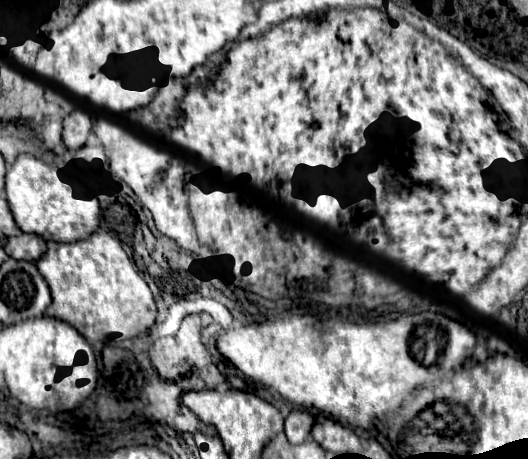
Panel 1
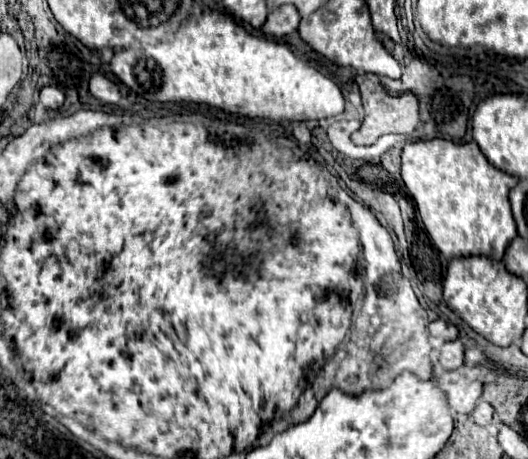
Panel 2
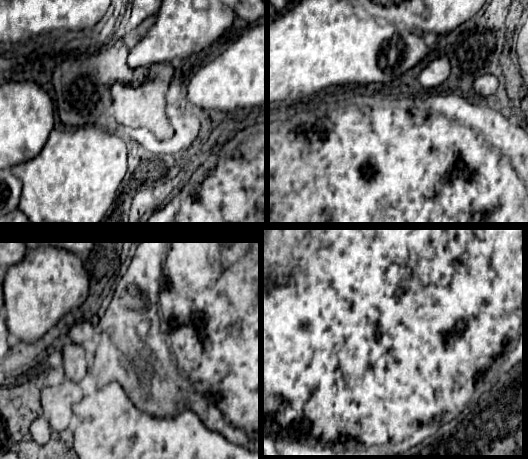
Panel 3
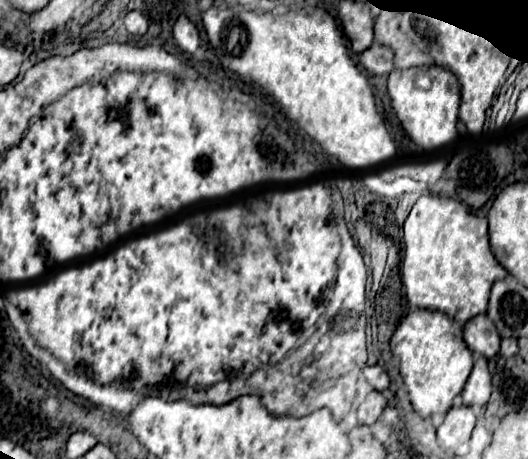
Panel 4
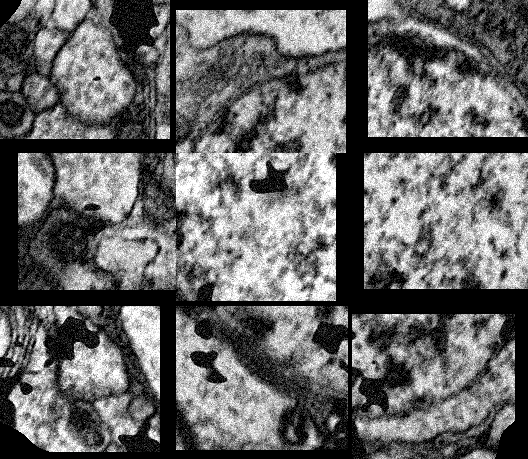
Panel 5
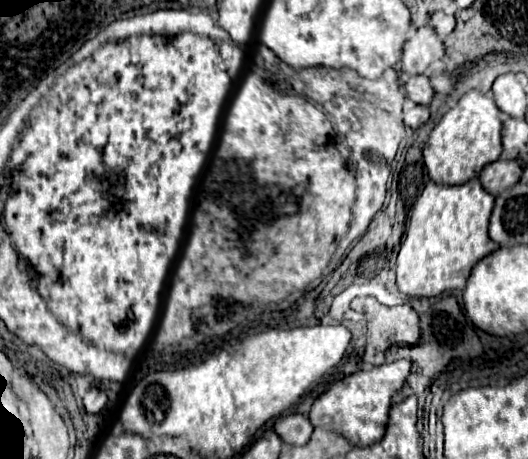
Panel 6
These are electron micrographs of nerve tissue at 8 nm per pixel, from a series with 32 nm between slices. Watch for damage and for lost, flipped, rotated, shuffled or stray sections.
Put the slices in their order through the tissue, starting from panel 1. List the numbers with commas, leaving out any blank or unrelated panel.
1, 6, 2, 4, 3, 5

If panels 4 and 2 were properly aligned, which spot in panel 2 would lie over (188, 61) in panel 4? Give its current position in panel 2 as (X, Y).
(116, 110)

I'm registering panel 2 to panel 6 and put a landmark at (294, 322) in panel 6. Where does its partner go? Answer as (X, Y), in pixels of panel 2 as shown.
(296, 126)

